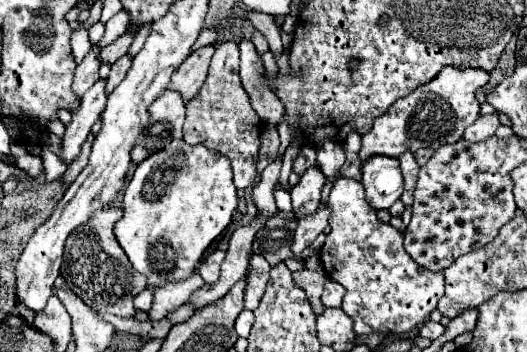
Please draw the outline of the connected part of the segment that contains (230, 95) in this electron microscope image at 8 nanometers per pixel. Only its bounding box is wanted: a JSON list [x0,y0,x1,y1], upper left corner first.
[184,43,264,189]

